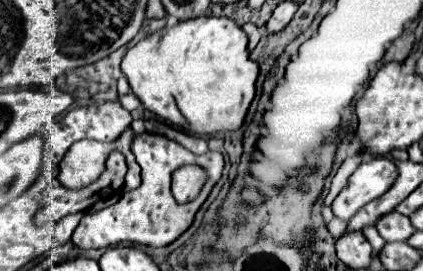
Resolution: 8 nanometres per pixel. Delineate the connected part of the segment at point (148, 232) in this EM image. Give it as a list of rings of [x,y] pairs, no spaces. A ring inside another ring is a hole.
[[[153,133],[139,135],[137,141],[133,143],[133,153],[137,157],[137,163],[141,165],[141,185],[129,193],[123,193],[123,197],[115,205],[97,211],[93,215],[85,215],[79,221],[73,233],[73,243],[79,249],[101,249],[117,241],[137,241],[151,247],[165,247],[173,243],[191,225],[197,209],[207,199],[209,191],[219,181],[223,171],[223,155],[219,151],[193,155],[191,151],[185,151],[185,147],[173,143],[163,135],[153,135]],[[183,163],[201,163],[201,167],[209,175],[201,195],[189,203],[177,203],[171,193],[171,173],[179,169]]]

